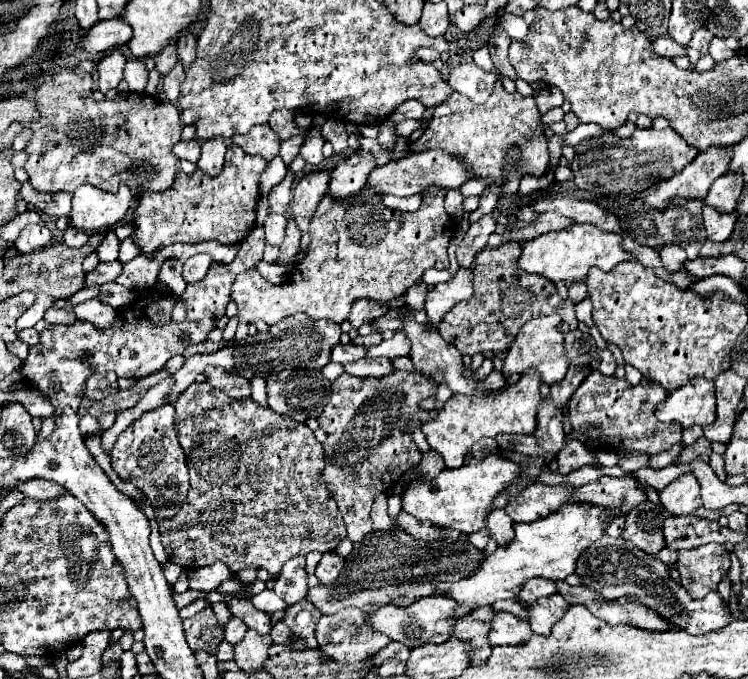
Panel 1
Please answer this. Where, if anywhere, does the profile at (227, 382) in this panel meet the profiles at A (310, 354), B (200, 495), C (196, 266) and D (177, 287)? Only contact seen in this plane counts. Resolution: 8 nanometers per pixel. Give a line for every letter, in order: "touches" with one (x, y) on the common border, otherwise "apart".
A: touches (227, 371)
B: touches (226, 393)
C: apart
D: apart

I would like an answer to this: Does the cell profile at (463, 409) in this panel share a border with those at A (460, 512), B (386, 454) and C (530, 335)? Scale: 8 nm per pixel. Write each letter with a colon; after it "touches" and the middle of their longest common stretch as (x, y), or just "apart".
A: touches (455, 467)
B: touches (431, 420)
C: touches (534, 371)

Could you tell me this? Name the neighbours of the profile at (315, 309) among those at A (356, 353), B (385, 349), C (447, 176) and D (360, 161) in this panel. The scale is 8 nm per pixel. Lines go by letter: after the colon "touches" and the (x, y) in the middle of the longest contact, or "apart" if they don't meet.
A: apart
B: apart
C: touches (373, 190)
D: touches (346, 198)

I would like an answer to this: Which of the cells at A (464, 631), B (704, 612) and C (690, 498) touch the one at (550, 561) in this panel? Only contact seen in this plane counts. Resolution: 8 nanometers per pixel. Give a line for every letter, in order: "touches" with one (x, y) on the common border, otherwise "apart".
A: touches (481, 607)
B: touches (585, 549)
C: apart

